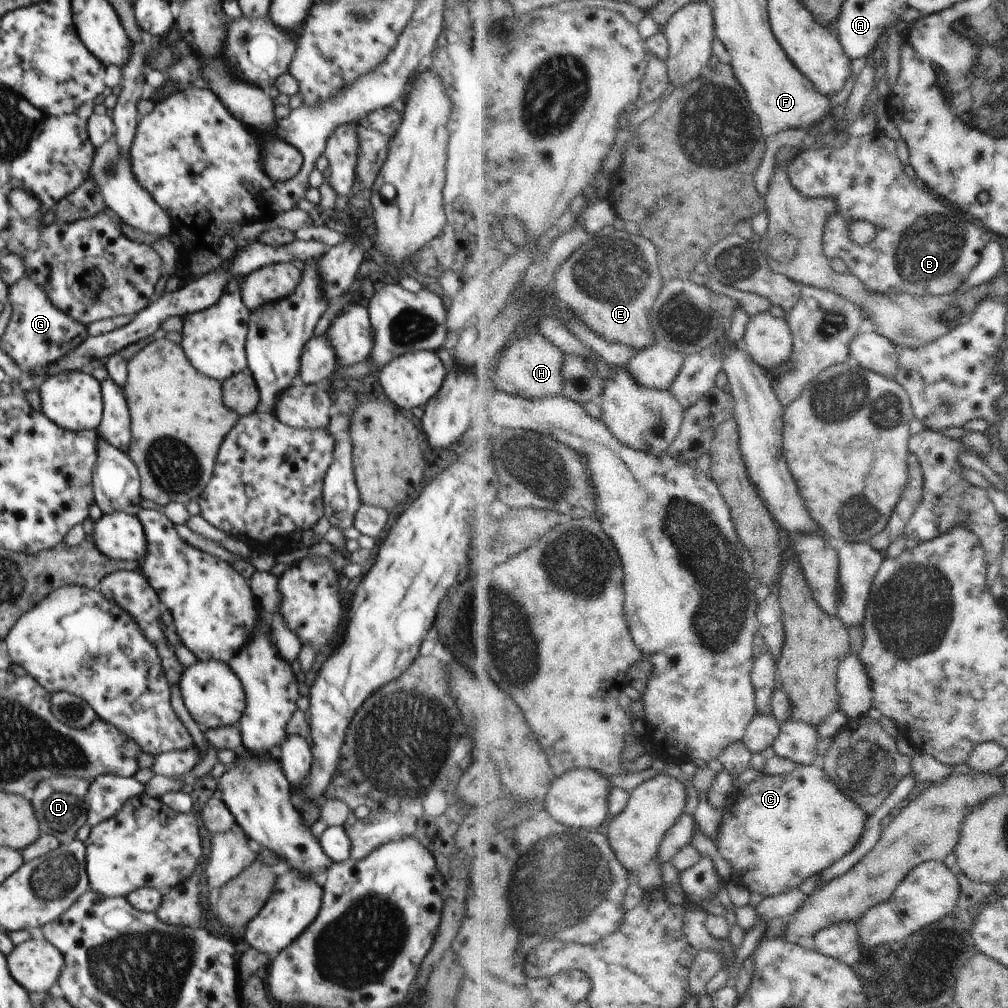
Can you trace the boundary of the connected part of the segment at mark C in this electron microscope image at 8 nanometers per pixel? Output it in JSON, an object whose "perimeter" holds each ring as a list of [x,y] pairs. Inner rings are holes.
{"perimeter":[[[798,765],[786,776],[760,775],[739,796],[728,800],[720,826],[718,850],[733,864],[730,882],[741,884],[766,897],[796,890],[812,876],[823,874],[856,850],[868,832],[871,815],[845,793],[819,765]]]}

